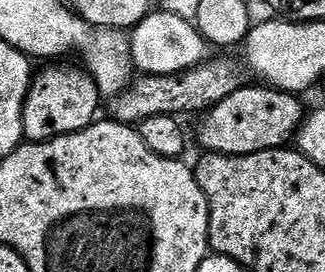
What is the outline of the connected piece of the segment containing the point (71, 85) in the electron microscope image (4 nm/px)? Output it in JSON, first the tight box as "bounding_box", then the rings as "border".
{"bounding_box":[23,64,101,142],"border":[[[47,64],[43,71],[39,70],[34,75],[31,82],[31,86],[28,88],[27,99],[23,105],[23,136],[27,142],[46,142],[48,138],[58,138],[61,134],[72,134],[78,130],[84,130],[87,126],[91,125],[92,122],[96,121],[97,115],[95,114],[99,110],[99,102],[101,103],[101,95],[97,84],[91,79],[91,75],[87,73],[86,69],[80,68],[78,65],[75,66],[51,66],[55,64]]]}

